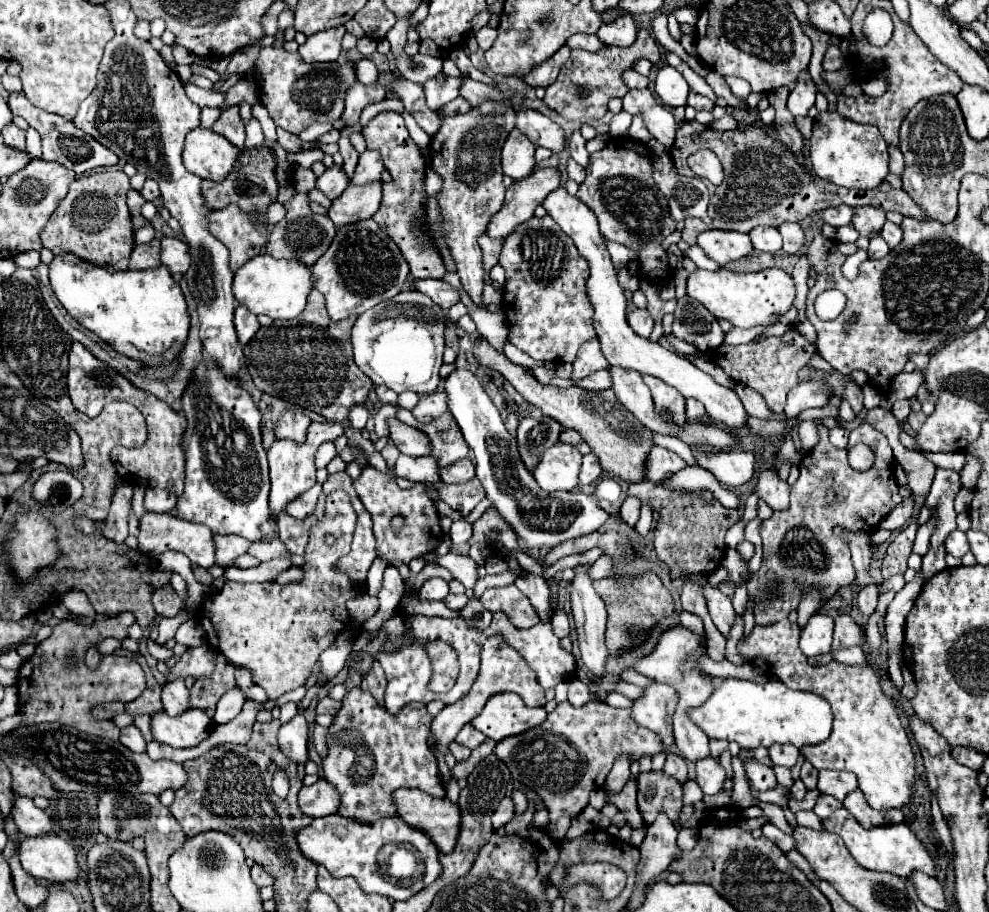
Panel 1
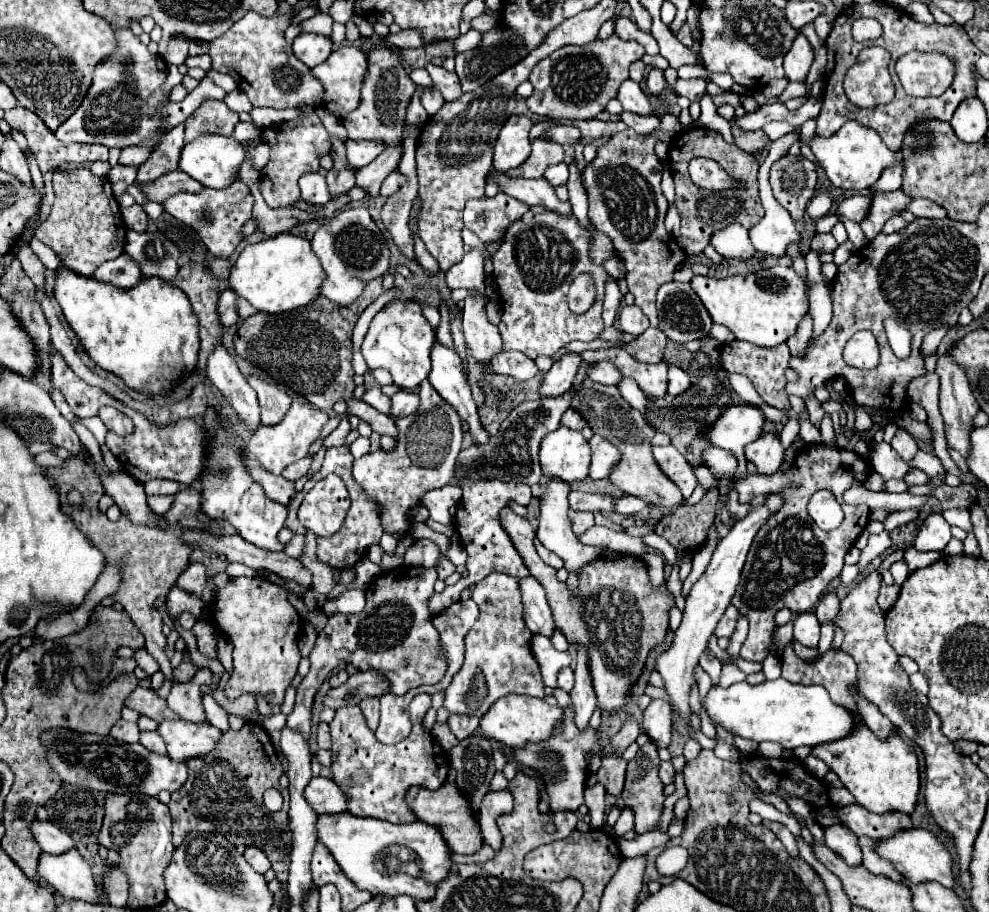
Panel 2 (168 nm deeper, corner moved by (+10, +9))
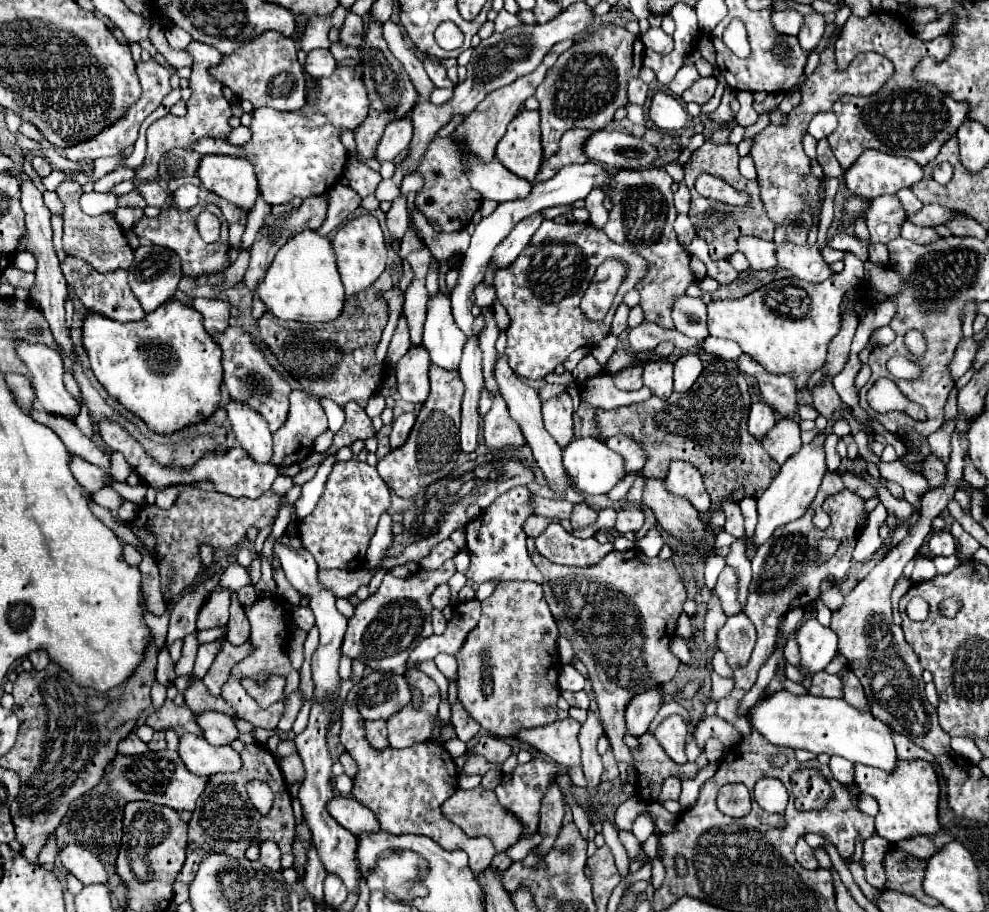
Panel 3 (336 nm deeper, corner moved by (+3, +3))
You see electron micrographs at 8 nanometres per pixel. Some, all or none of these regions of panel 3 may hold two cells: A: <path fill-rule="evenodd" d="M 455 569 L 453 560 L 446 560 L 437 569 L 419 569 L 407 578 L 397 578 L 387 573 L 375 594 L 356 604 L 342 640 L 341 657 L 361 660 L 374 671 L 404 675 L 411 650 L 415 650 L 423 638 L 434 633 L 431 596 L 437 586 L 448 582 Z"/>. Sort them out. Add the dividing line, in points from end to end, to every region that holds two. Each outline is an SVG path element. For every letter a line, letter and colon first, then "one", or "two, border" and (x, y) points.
A: one

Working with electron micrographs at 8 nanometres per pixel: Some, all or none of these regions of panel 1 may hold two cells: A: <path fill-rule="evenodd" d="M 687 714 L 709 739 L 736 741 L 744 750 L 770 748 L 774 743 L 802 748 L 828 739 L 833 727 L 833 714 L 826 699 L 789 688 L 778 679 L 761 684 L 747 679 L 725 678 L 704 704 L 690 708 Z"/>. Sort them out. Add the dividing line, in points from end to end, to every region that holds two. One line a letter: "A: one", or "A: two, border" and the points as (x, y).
A: one

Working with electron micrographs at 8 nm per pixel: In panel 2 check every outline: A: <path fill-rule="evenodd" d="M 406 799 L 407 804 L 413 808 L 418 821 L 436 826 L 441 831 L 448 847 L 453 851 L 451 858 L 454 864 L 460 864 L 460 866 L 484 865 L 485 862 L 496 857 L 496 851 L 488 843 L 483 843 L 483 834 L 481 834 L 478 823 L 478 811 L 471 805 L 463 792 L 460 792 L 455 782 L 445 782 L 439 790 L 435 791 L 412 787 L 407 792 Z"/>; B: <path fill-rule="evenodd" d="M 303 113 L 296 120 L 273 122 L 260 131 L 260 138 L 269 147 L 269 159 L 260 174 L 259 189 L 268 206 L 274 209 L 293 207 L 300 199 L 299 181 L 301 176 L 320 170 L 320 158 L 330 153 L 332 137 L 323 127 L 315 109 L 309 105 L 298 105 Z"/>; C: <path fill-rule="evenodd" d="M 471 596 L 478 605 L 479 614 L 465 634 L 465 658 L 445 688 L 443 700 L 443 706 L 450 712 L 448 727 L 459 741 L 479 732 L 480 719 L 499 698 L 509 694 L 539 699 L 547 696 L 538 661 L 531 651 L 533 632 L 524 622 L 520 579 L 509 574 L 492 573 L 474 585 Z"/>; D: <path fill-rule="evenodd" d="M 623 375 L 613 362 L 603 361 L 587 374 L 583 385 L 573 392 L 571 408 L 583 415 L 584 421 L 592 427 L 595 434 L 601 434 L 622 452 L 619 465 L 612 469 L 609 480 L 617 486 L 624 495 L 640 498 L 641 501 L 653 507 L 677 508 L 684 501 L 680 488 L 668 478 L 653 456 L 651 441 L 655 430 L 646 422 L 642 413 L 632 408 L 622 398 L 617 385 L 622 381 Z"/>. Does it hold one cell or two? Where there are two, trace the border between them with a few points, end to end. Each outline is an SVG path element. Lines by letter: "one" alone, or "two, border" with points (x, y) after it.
A: two, border (483, 843), (479, 850), (471, 854), (453, 853)
B: one
C: two, border (450, 713), (469, 714), (479, 719)
D: two, border (587, 379), (602, 383), (616, 386)

